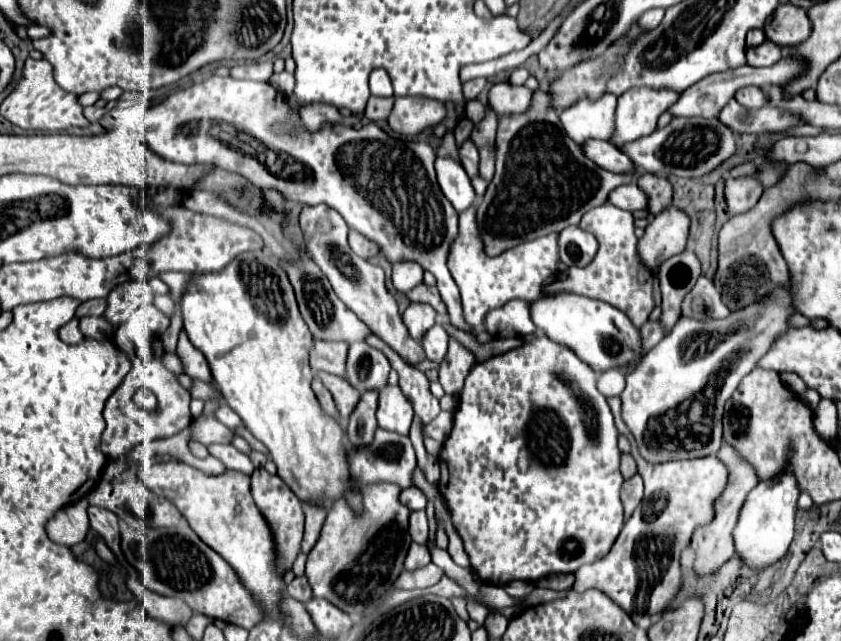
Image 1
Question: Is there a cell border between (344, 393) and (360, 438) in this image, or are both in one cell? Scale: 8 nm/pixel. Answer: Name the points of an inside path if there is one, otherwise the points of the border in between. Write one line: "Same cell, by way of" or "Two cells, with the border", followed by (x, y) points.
Two cells, with the border (345, 428), (346, 426), (348, 426), (350, 416), (353, 414), (353, 411), (355, 410), (357, 403), (359, 403), (362, 394)

